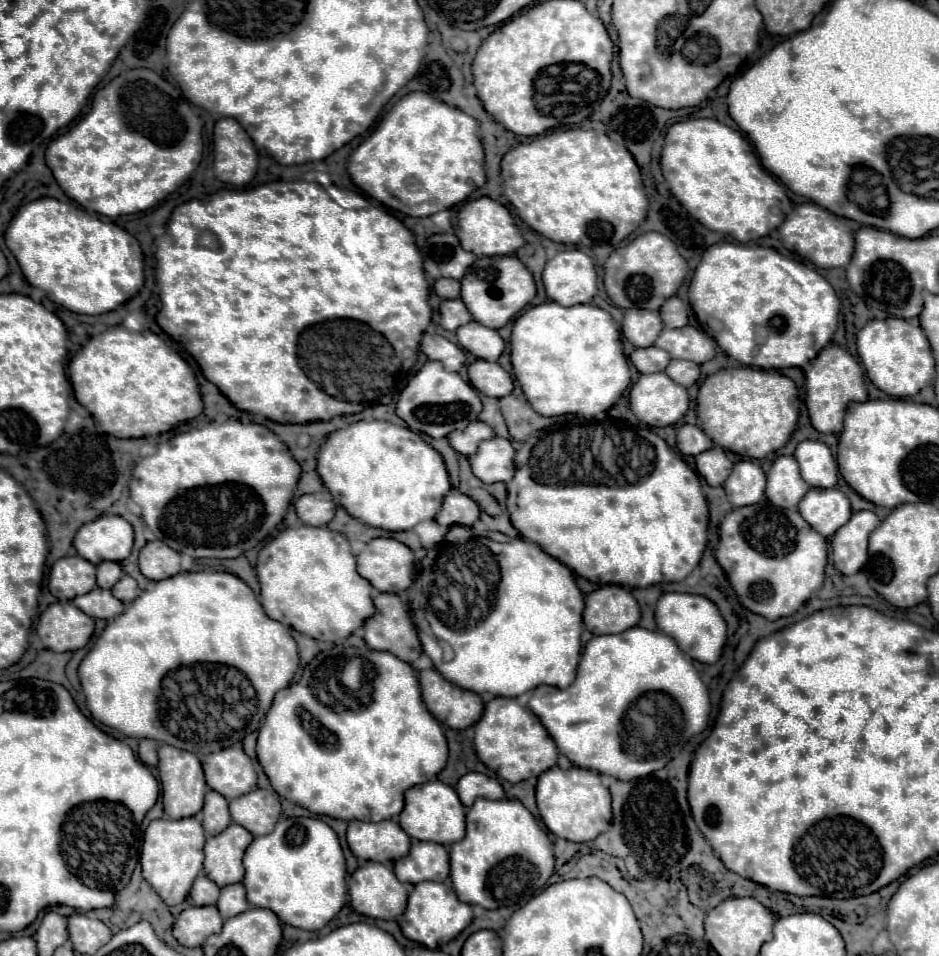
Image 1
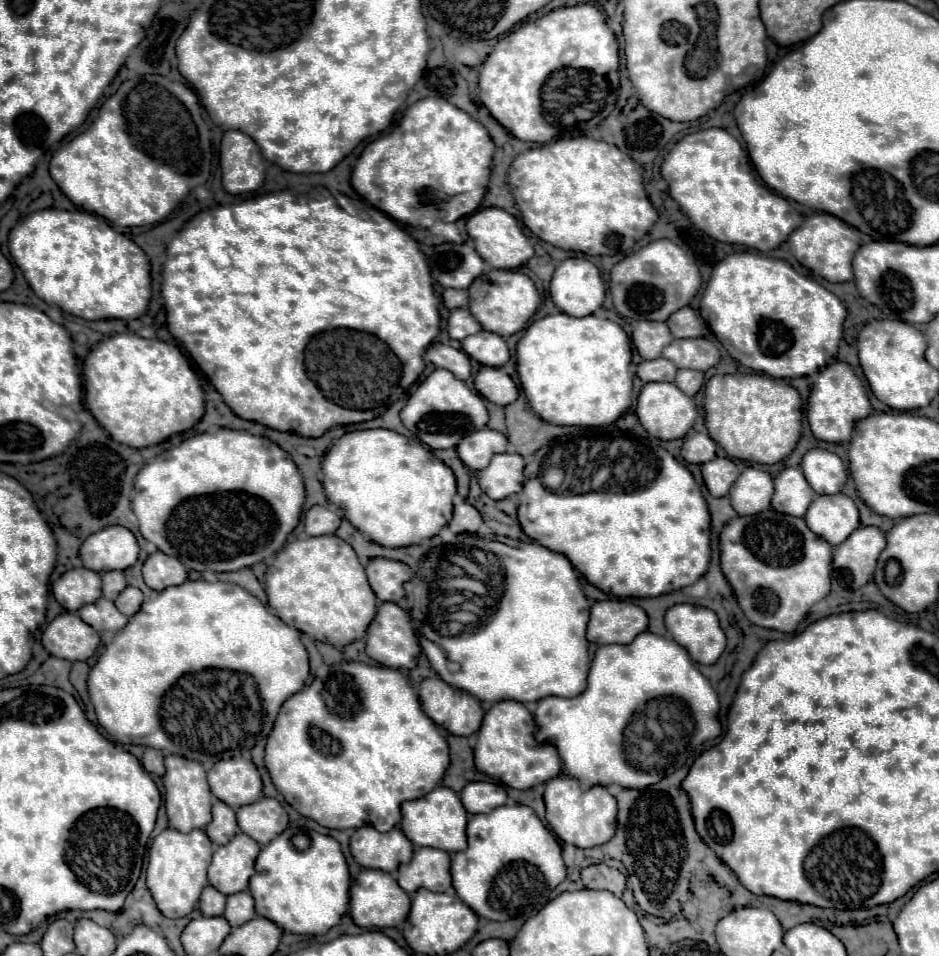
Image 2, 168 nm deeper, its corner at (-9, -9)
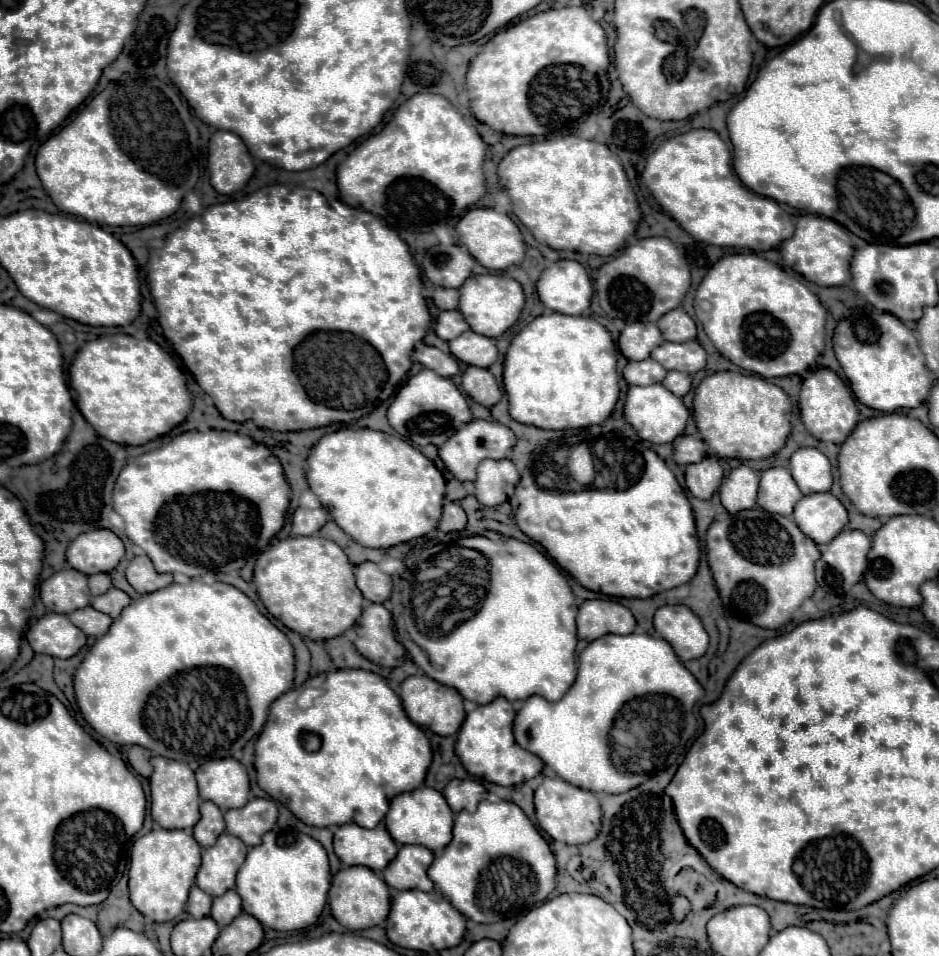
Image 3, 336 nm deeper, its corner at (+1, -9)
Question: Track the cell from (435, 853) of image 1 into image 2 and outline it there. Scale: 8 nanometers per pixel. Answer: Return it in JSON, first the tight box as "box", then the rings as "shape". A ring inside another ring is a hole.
{"box":[399,848,451,894],"shape":[[[415,848],[409,864],[399,866],[399,886],[413,894],[419,888],[431,892],[447,892],[451,888],[449,874],[449,854],[437,848]]]}

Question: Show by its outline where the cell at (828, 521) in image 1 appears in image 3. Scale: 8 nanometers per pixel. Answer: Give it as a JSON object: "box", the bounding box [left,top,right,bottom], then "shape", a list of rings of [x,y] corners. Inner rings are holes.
{"box":[793,492,849,544],"shape":[[[831,492],[803,496],[797,502],[793,520],[817,544],[829,544],[849,522],[845,506]]]}

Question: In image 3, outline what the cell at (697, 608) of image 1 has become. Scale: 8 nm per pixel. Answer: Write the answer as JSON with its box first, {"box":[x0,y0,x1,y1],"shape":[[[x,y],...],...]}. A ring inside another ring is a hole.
{"box":[655,606,709,662],"shape":[[[661,606],[655,612],[655,630],[665,638],[675,654],[687,662],[701,658],[709,646],[709,634],[705,632],[699,616],[687,606]]]}

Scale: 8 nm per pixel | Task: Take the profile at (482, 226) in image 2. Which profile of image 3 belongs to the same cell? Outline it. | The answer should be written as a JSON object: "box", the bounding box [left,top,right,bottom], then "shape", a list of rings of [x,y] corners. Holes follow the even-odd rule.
{"box":[455,208,525,270],"shape":[[[471,208],[455,226],[459,234],[459,242],[467,246],[471,256],[489,270],[505,270],[509,266],[521,264],[525,256],[525,242],[517,228],[517,224],[507,216],[493,208]]]}

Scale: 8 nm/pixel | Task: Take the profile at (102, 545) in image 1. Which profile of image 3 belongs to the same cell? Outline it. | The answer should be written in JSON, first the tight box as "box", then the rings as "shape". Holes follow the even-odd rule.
{"box":[67,528,125,574],"shape":[[[105,528],[83,532],[67,548],[67,562],[83,574],[111,572],[125,556],[123,540]]]}

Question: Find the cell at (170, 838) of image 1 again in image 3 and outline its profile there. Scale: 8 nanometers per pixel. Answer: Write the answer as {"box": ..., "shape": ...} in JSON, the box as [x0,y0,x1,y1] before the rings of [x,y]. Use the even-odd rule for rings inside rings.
{"box":[129,828,201,922],"shape":[[[155,828],[135,840],[129,866],[129,892],[133,906],[153,922],[169,922],[183,912],[197,868],[201,866],[201,846],[189,830]]]}

